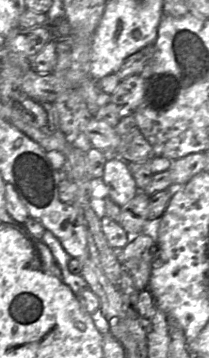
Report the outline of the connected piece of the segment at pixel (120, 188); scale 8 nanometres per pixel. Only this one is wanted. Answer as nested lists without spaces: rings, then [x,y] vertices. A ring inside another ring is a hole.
[[[108,156],[102,176],[109,197],[122,207],[139,192],[127,162],[117,156]]]

